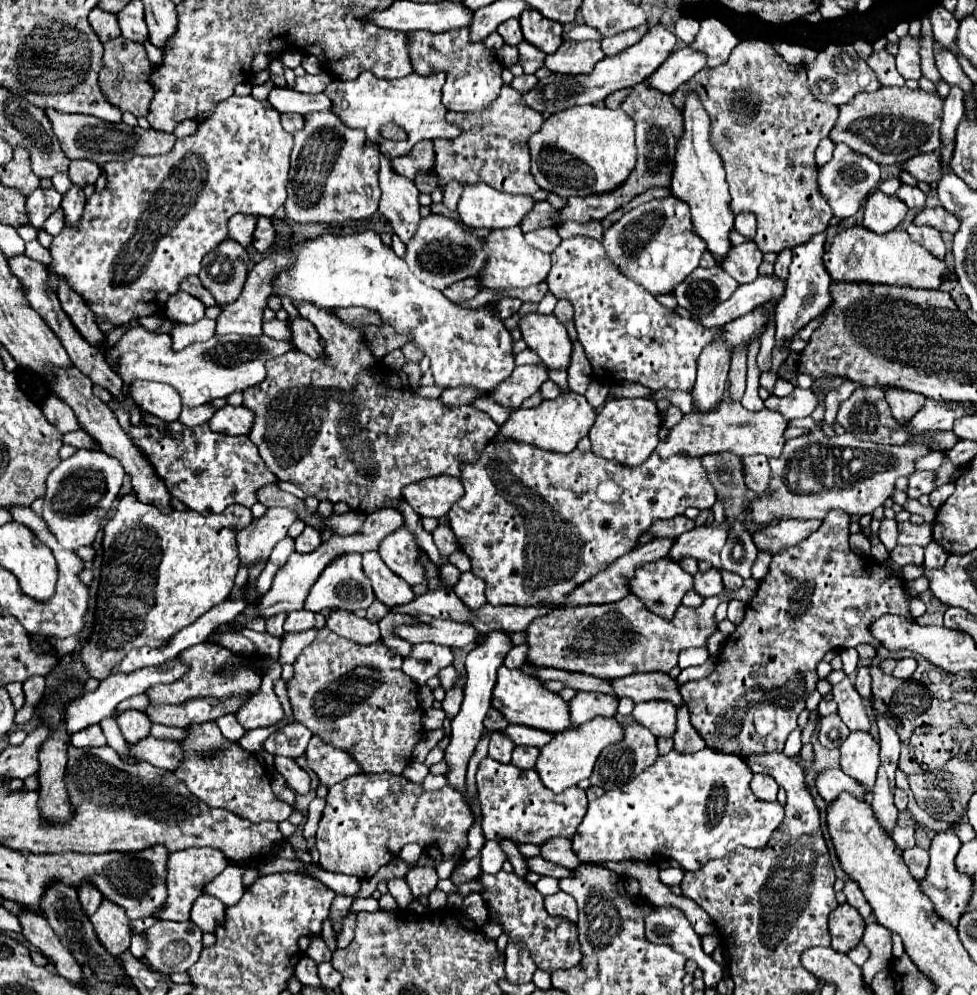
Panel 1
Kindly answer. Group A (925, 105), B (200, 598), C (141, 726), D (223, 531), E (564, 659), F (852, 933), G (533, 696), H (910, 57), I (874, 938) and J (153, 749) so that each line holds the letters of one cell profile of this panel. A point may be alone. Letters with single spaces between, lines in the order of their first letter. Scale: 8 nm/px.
A
B D
C
E
F
G
H
I
J

